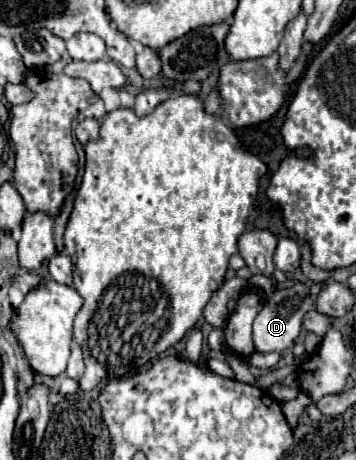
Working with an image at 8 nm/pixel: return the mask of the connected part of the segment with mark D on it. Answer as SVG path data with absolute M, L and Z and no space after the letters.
M295 283L287 289L277 289L275 293L267 295L265 305L261 309L261 313L255 317L253 323L253 341L259 353L269 353L269 351L285 351L289 347L293 347L295 339L301 333L301 323L303 317L315 309L315 295L311 295L311 283Z

